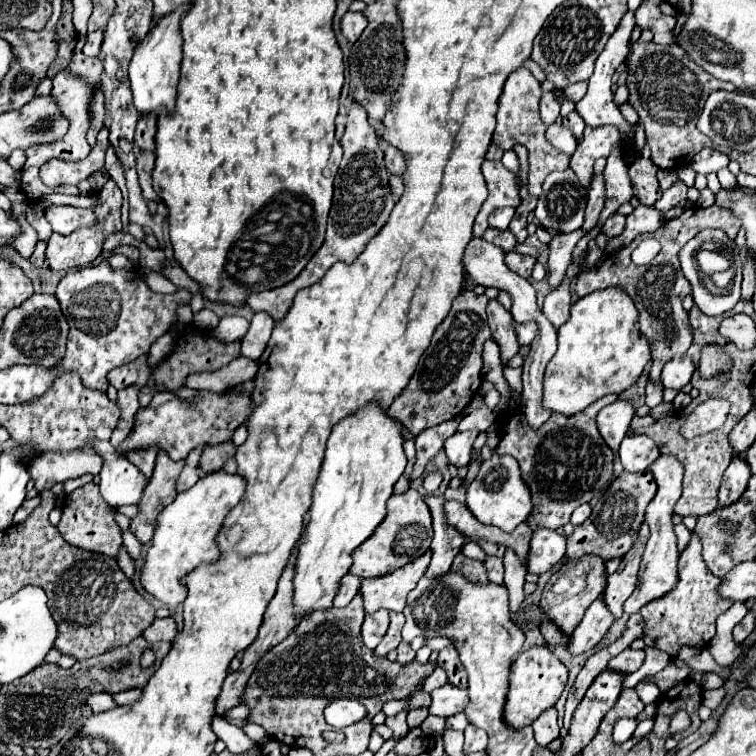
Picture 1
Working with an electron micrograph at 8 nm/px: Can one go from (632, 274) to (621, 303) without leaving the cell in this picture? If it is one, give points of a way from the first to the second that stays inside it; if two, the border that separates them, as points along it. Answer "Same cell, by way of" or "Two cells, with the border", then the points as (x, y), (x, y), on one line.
Two cells, with the border (583, 297), (599, 289), (606, 289), (612, 286), (622, 287), (635, 301), (635, 305), (639, 310), (640, 330), (644, 336)

